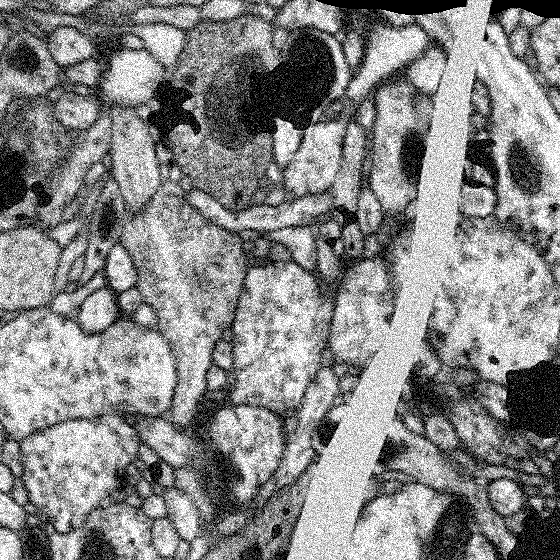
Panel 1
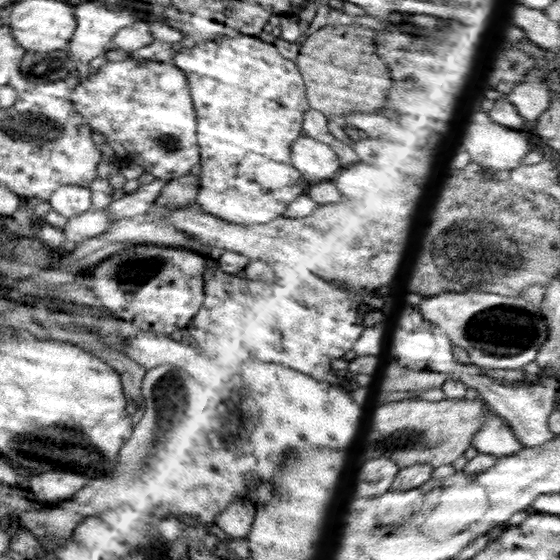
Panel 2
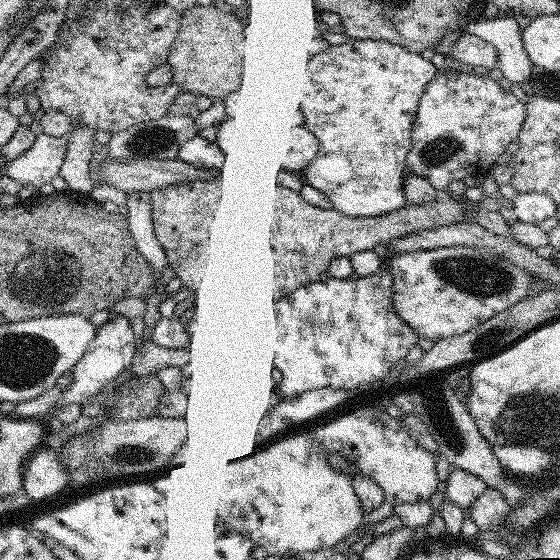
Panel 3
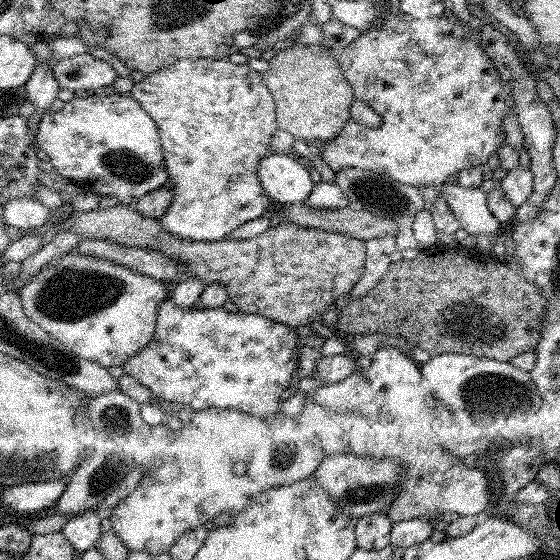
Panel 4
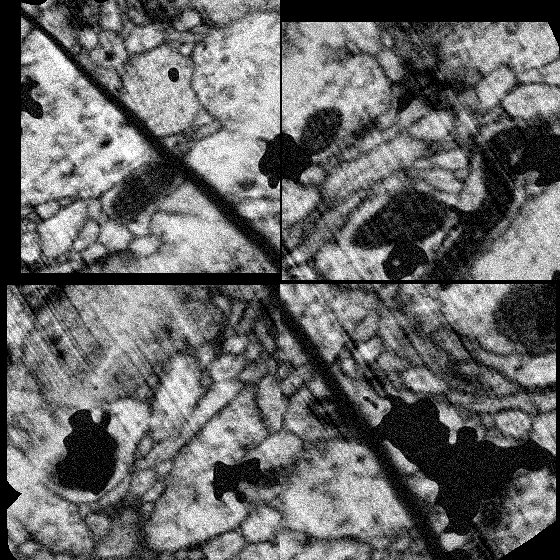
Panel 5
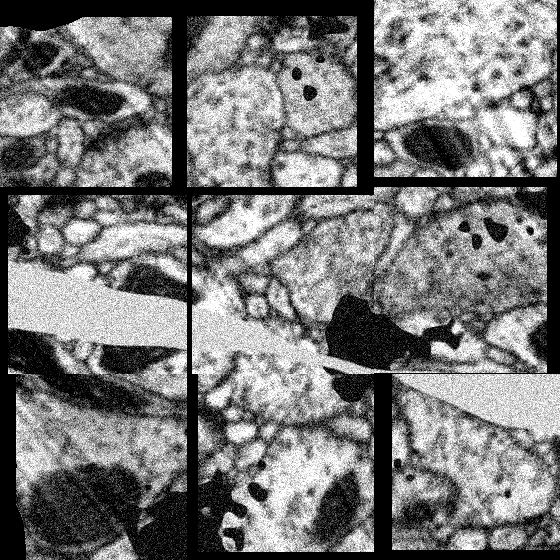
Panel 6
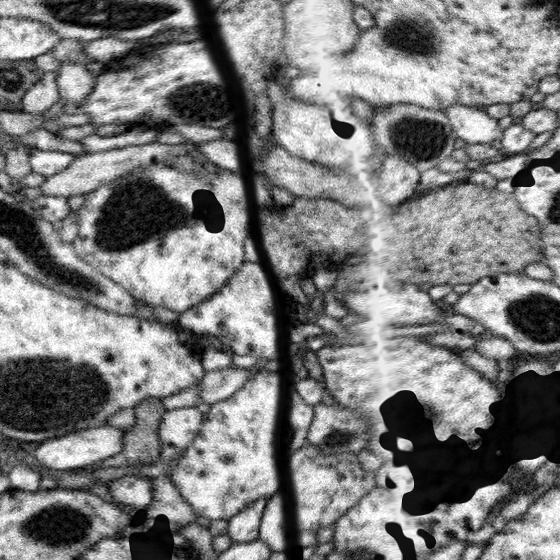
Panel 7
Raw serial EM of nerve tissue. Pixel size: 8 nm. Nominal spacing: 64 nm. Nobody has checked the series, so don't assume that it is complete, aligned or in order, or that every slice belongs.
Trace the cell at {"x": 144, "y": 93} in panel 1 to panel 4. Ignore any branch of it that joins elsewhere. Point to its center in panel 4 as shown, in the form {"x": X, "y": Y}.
{"x": 473, "y": 216}

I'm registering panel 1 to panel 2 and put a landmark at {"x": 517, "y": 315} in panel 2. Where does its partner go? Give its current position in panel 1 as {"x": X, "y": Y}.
{"x": 295, "y": 53}

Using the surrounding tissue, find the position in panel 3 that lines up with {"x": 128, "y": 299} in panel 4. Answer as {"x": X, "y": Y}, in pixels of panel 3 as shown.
{"x": 423, "y": 273}

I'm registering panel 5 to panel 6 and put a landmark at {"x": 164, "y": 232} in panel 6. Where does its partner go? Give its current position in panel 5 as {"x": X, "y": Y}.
{"x": 357, "y": 166}

